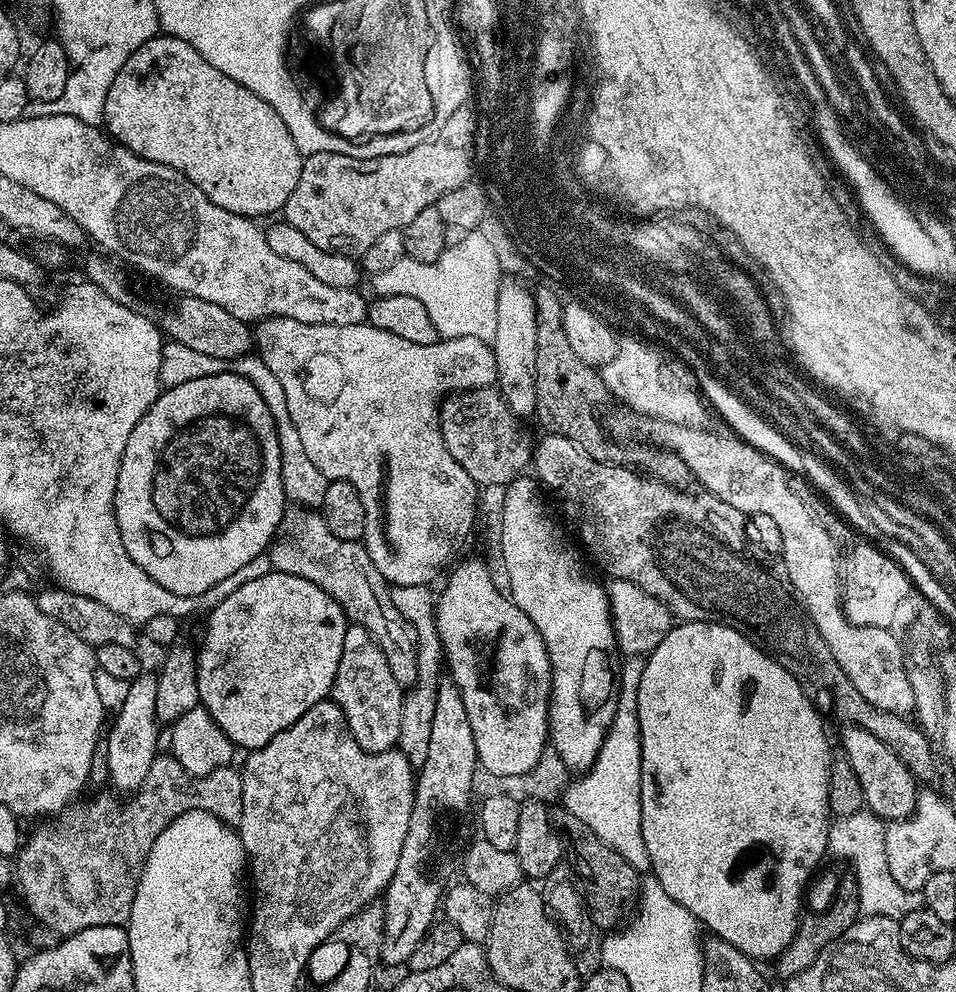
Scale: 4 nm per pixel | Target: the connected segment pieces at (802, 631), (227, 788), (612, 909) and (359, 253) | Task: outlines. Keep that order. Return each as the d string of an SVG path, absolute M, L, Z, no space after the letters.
M551 434L541 437L531 459L531 467L536 468L535 479L549 493L556 492L565 518L576 527L581 542L588 547L597 566L602 571L609 572L607 575L611 579L632 582L634 586L646 590L646 594L661 600L672 611L673 617L681 621L711 620L714 624L725 624L738 630L747 640L754 641L767 656L774 658L774 662L790 670L790 674L794 674L797 680L808 686L817 684L818 687L825 688L832 699L832 712L841 720L841 725L861 728L874 734L874 738L878 738L882 746L890 746L890 750L894 750L894 754L902 758L917 781L924 782L931 778L936 760L932 757L932 746L923 727L910 724L912 722L903 716L878 710L878 706L870 706L870 702L866 702L866 698L862 698L862 694L854 690L854 682L850 682L850 678L842 674L842 666L834 662L830 646L822 642L822 634L814 630L814 622L805 612L804 605L797 600L784 563L755 546L739 548L736 545L742 540L741 529L731 528L724 520L740 520L742 514L734 510L730 502L722 502L722 498L712 492L671 488L661 480L631 472L629 468L598 462L590 458L590 454L574 446L570 438Z
M160 754L157 755L156 760L150 766L150 774L146 774L142 786L131 798L125 800L128 800L125 804L119 804L118 801L111 800L108 796L96 796L93 800L86 801L85 804L80 804L81 802L73 803L65 808L63 812L37 823L40 825L29 836L27 833L26 839L23 841L22 847L14 860L14 880L17 885L20 883L20 892L24 895L24 900L28 903L29 910L32 911L33 916L36 918L37 925L50 930L58 930L61 938L73 936L82 930L90 930L94 926L114 926L118 928L127 925L130 918L130 910L134 906L134 894L138 890L138 882L140 881L146 858L154 846L154 838L158 838L158 834L162 834L162 830L166 830L166 826L170 826L170 822L174 822L174 818L186 814L190 810L206 810L210 814L217 816L222 822L233 826L239 825L240 815L242 814L242 778L239 771L232 766L214 770L208 776L193 778L185 772L183 766L171 755L165 754L164 756L164 754Z
M566 810L559 811L552 812L552 822L557 829L562 830L570 845L570 856L573 856L571 859L574 861L574 872L582 885L584 901L588 904L593 921L599 927L601 924L602 927L611 929L621 923L619 920L624 916L624 900L630 899L631 896L633 899L639 893L642 887L641 873L637 872L634 866L630 866L630 862L626 862L626 858L622 858L618 850L606 846L606 842L602 842L598 834L594 834L594 830L586 826L586 822L578 822L578 818L574 818L574 814Z
M437 131L402 154L378 158L364 158L363 155L350 158L346 154L329 152L305 156L302 174L298 174L298 186L294 186L282 209L283 223L294 226L294 230L302 230L302 234L306 234L314 246L322 246L322 250L353 258L363 257L380 235L389 230L402 230L421 210L433 207L442 194L458 190L458 186L466 184L470 170L474 167L477 136L446 140L443 134L446 132Z

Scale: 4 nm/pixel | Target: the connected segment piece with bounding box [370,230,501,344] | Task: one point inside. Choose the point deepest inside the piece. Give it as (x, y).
(458, 290)

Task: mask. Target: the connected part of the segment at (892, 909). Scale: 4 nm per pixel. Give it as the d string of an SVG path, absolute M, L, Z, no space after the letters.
M867 810L841 816L829 827L828 852L840 860L845 860L852 867L851 875L858 886L860 911L863 915L885 916L899 922L906 914L923 908L924 898L920 892L911 892L894 882L890 866L886 862L885 827L885 821Z

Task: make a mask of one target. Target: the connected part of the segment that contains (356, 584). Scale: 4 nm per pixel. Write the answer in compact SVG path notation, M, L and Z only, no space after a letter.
M292 507L285 511L280 529L266 553L273 569L306 578L306 582L314 582L314 586L322 586L322 590L342 606L351 623L362 626L371 634L394 674L394 682L398 682L401 689L411 688L418 674L416 631L394 602L388 581L378 574L378 566L370 562L370 554L361 541L334 538L319 511Z

